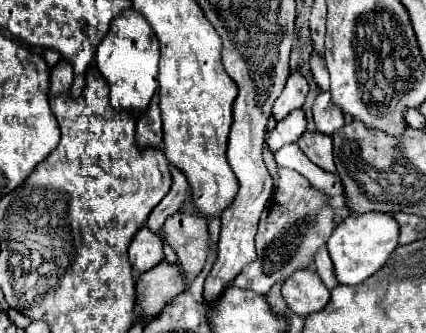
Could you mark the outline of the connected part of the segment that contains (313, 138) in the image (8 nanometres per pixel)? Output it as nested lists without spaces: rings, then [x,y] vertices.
[[[306,131],[300,139],[298,139],[300,149],[304,151],[304,155],[316,163],[318,167],[322,167],[324,171],[336,173],[336,165],[334,165],[334,155],[332,155],[332,137],[322,135],[322,133],[310,133]]]

